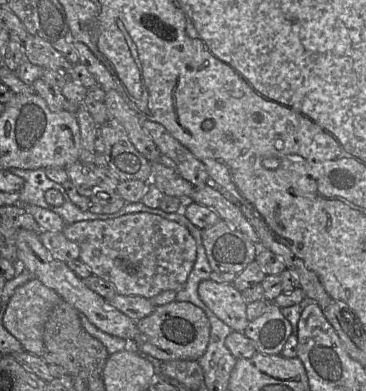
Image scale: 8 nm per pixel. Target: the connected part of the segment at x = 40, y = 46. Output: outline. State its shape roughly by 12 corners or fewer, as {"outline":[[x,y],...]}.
{"outline":[[28,34],[25,58],[41,68],[69,75],[72,64],[52,44]]}

